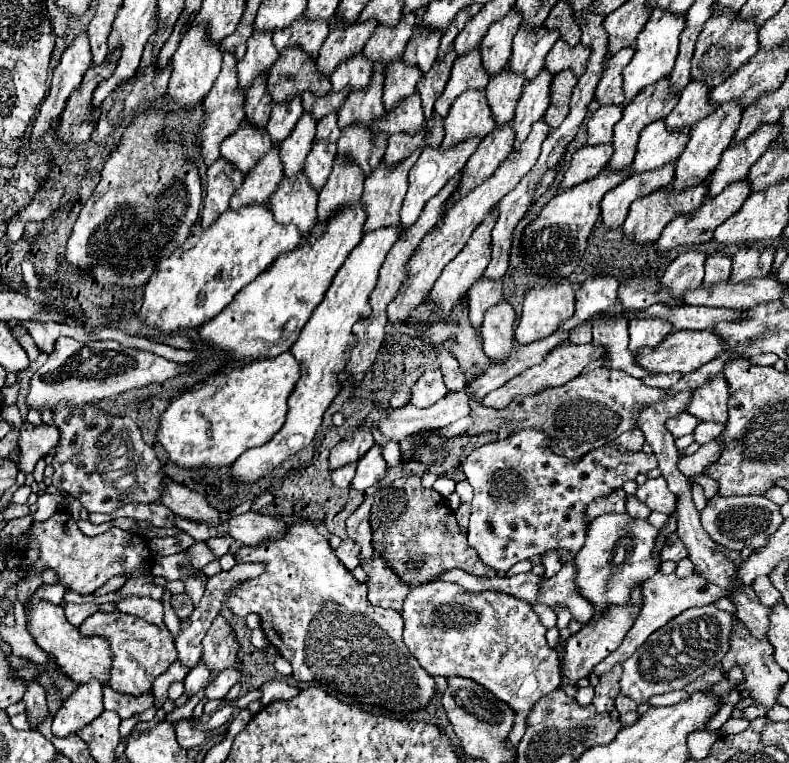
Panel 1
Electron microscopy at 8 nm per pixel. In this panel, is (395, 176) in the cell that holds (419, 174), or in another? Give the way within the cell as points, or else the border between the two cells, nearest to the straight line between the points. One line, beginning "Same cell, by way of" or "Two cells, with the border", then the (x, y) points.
Two cells, with the border (400, 225), (400, 209), (409, 187), (407, 178), (410, 169), (413, 167), (413, 164), (416, 163), (418, 157), (421, 155), (421, 150)

